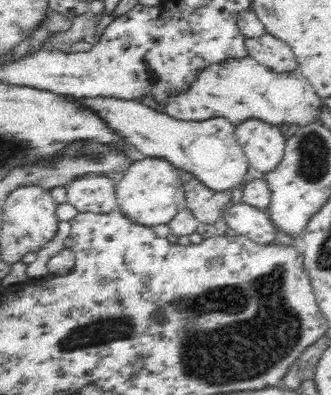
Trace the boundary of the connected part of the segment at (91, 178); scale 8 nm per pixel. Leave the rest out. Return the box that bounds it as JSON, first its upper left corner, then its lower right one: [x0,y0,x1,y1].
[67,173,119,213]

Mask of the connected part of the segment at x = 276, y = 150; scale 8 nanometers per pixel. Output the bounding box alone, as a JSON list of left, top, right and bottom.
[235,117,286,173]

